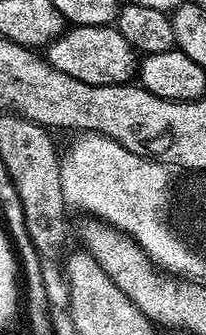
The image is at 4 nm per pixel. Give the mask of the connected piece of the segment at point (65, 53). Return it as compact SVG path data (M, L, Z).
M113 25L70 26L64 34L49 43L47 58L52 67L91 84L127 83L139 71L138 52Z

